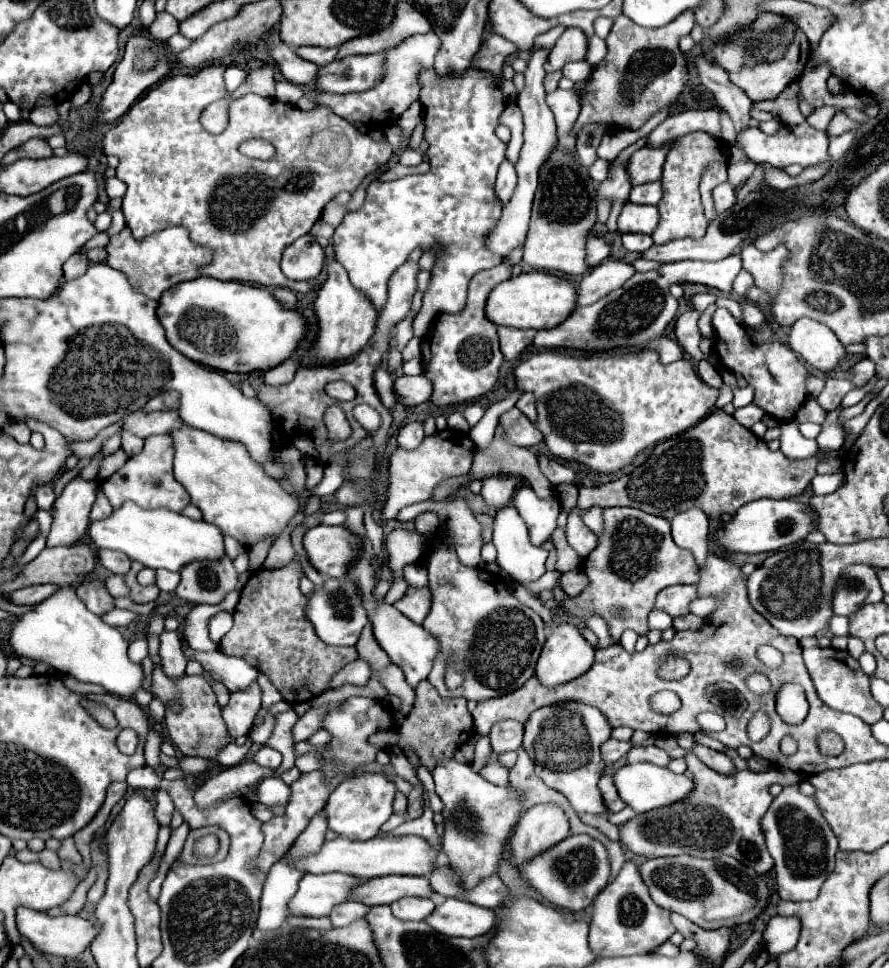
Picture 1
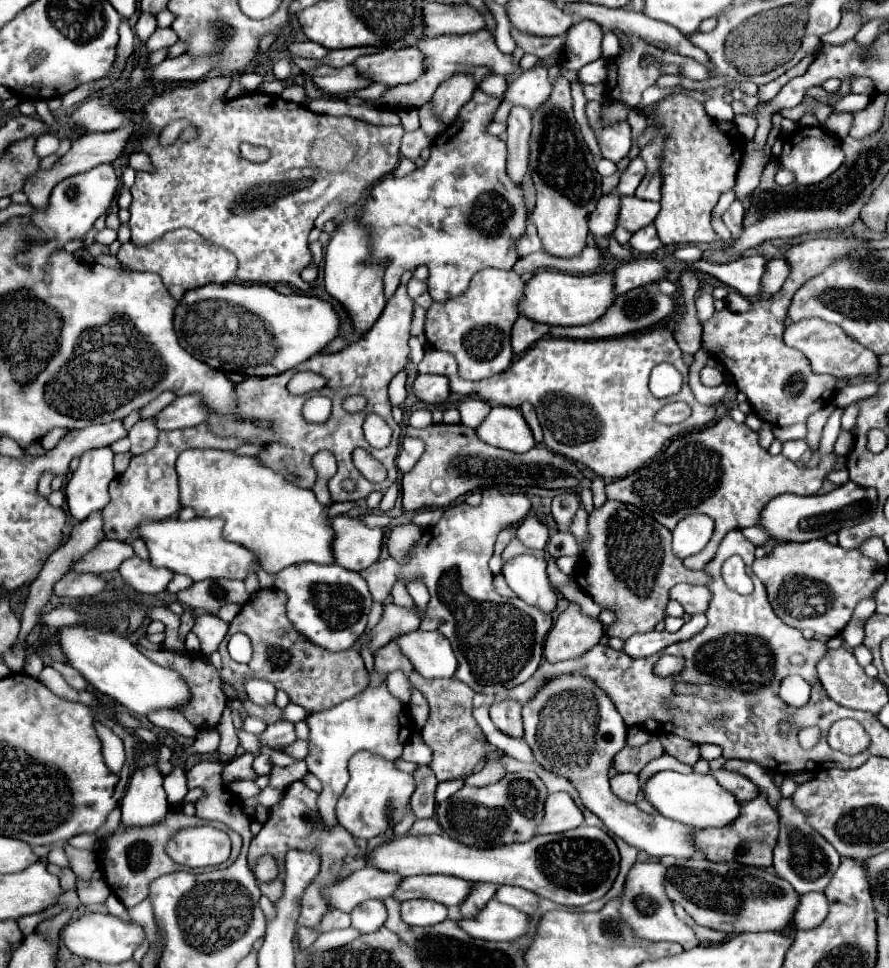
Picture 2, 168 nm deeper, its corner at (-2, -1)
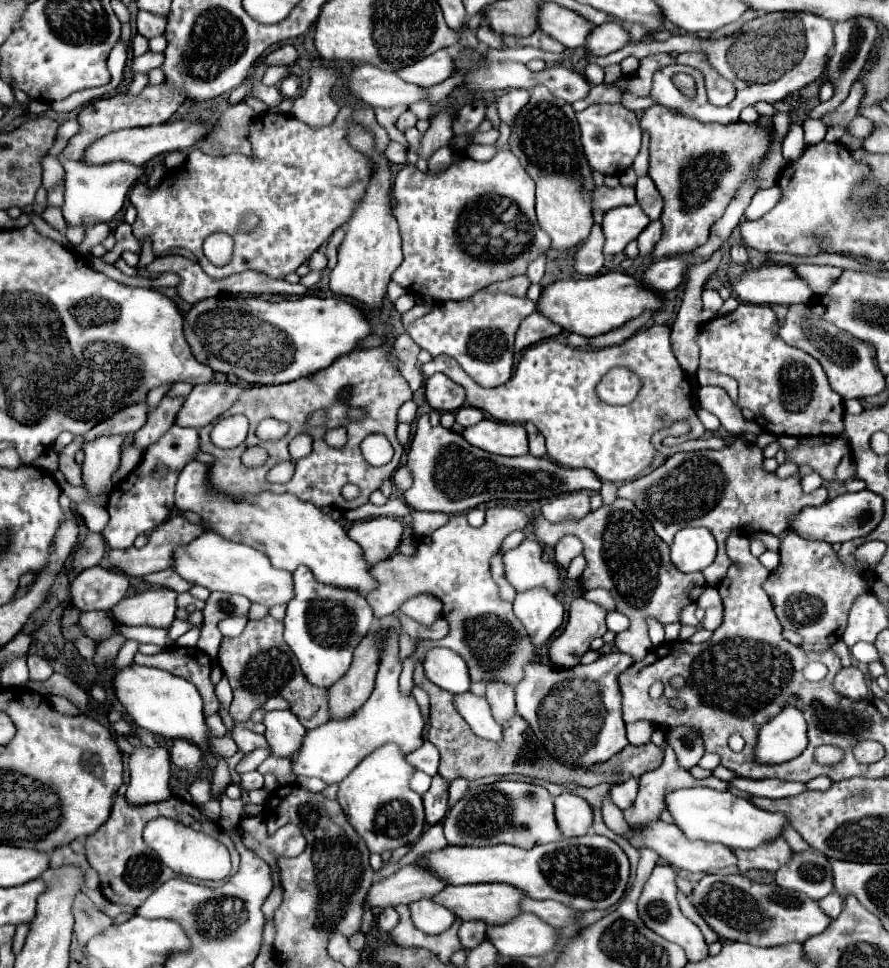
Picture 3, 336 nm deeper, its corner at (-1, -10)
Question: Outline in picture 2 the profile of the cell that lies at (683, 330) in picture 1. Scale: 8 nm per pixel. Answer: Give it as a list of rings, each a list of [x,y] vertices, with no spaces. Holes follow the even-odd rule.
[[[703,293],[703,295],[699,295],[697,301],[695,301],[695,305],[697,305],[697,319],[699,319],[699,323],[703,325],[705,321],[711,319],[711,313],[715,313],[711,293]]]

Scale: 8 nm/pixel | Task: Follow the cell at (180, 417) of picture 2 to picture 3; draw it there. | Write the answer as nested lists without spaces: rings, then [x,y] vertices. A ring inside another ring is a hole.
[[[208,382],[198,384],[186,398],[182,410],[178,412],[176,424],[178,426],[192,426],[192,428],[204,428],[212,420],[216,420],[220,414],[232,408],[232,404],[240,398],[240,394],[248,388],[248,384],[236,382]]]

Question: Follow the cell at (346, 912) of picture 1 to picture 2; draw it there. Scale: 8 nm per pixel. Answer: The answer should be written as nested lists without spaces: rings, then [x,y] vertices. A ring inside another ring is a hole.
[[[377,899],[363,901],[351,911],[351,927],[357,929],[359,933],[371,933],[373,929],[379,929],[385,919],[387,911],[383,903]]]

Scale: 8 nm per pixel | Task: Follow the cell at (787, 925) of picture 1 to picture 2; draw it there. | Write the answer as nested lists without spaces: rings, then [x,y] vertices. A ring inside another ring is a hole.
[[[807,893],[801,895],[799,905],[795,909],[795,917],[793,917],[793,927],[797,931],[803,929],[813,929],[815,925],[819,925],[825,917],[827,917],[827,899],[823,893]]]

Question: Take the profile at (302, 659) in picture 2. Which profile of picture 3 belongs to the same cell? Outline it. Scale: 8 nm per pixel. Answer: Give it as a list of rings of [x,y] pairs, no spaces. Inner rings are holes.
[[[266,616],[262,620],[248,620],[244,632],[238,638],[226,638],[220,644],[218,660],[222,670],[230,678],[234,688],[234,700],[230,704],[230,716],[234,722],[248,722],[252,712],[262,708],[262,704],[272,696],[282,696],[290,702],[290,710],[300,718],[300,722],[312,730],[330,720],[328,714],[328,690],[310,686],[302,674],[294,652],[282,638],[282,622]]]

